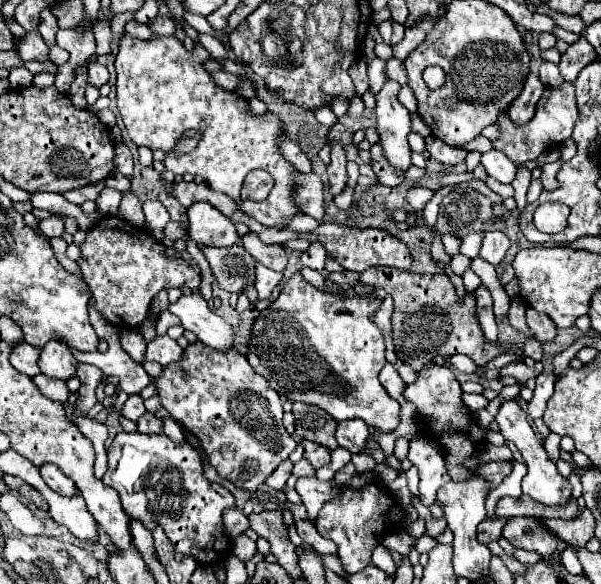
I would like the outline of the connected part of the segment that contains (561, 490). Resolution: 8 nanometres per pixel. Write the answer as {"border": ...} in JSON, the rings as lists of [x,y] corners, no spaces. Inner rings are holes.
{"border":[[[507,400],[501,404],[499,408],[499,414],[495,416],[499,428],[501,428],[501,434],[511,440],[519,450],[521,450],[521,456],[527,464],[527,474],[521,482],[521,490],[523,494],[529,494],[533,500],[537,502],[543,502],[547,506],[557,506],[557,504],[567,504],[567,500],[571,498],[571,486],[569,486],[569,480],[563,478],[555,466],[555,462],[547,456],[543,444],[537,440],[533,428],[529,426],[527,422],[527,416],[525,412],[519,408],[519,404],[515,400]]]}

